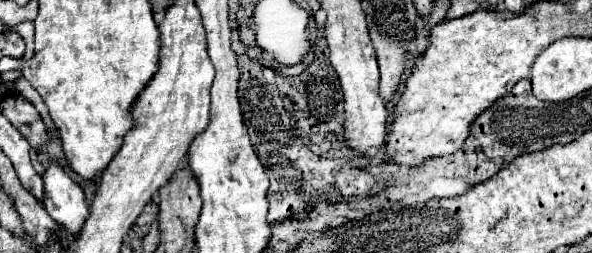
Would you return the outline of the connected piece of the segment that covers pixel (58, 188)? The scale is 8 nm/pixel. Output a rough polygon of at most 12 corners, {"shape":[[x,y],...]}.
{"shape":[[56,162],[44,168],[44,208],[78,234],[88,216],[82,188]]}

